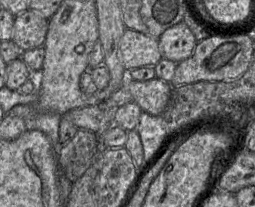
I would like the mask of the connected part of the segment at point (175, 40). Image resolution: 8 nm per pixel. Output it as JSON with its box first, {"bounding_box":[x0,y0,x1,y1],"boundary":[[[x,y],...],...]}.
{"bounding_box":[158,21,197,63],"boundary":[[[183,21],[166,29],[158,40],[162,56],[176,63],[188,58],[197,44],[195,36]]]}

